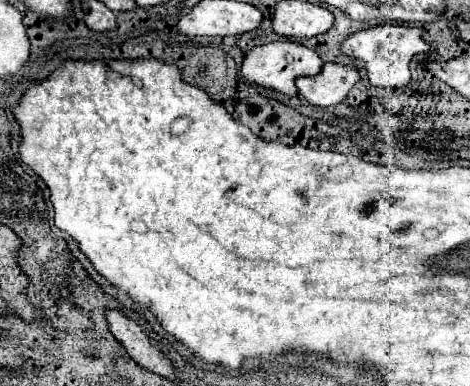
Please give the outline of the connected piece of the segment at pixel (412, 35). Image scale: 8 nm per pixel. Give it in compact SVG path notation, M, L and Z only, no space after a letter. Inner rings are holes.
M384 22L384 24L376 24L372 28L358 30L342 42L342 54L362 60L366 66L370 84L380 86L380 88L406 86L410 82L408 64L410 64L412 56L418 52L428 52L428 50L430 50L430 46L424 40L422 28L410 28L410 26L396 24L396 22Z

